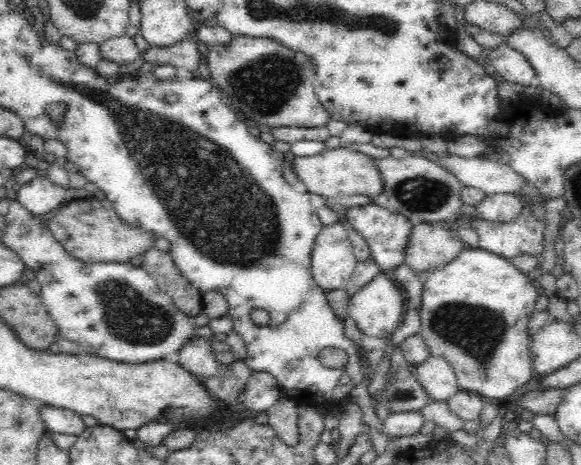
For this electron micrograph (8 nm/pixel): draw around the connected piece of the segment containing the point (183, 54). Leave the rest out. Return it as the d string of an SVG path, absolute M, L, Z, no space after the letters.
M182 39L171 47L150 47L141 53L143 63L150 63L152 66L172 65L172 67L185 67L193 71L200 63L198 45L190 39Z

